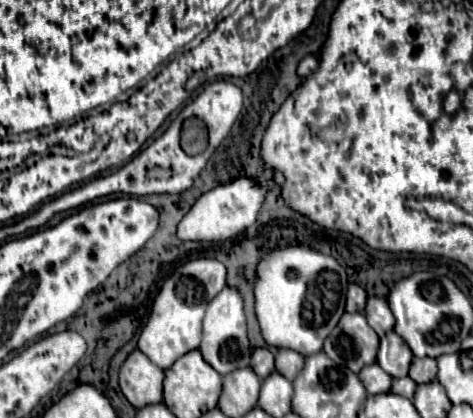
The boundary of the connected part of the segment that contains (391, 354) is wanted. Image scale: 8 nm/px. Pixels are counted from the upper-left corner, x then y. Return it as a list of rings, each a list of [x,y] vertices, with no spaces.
[[[394,331],[386,333],[386,339],[380,343],[378,349],[378,365],[392,377],[406,377],[408,367],[412,361],[410,347],[398,337]]]

